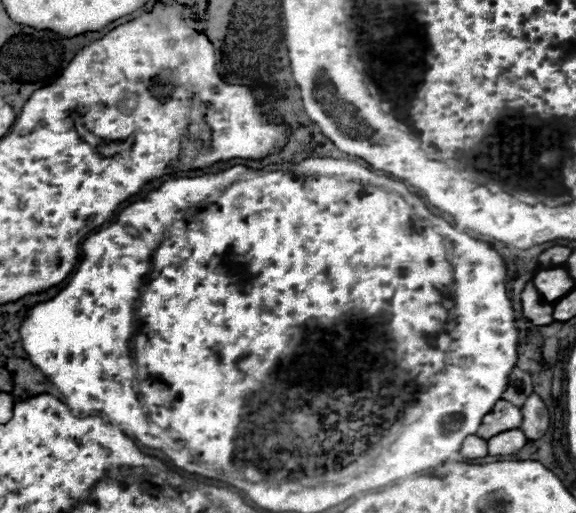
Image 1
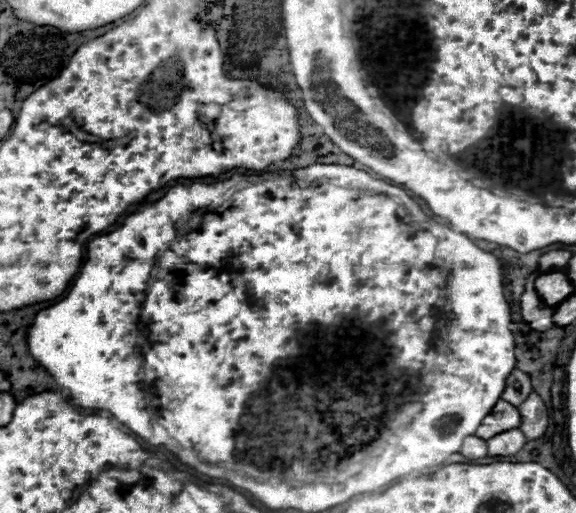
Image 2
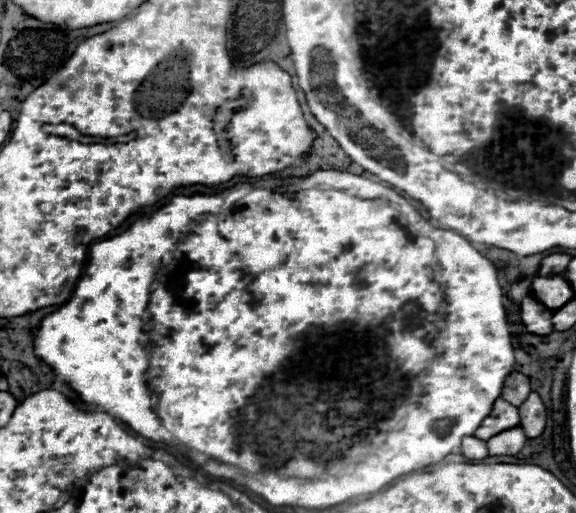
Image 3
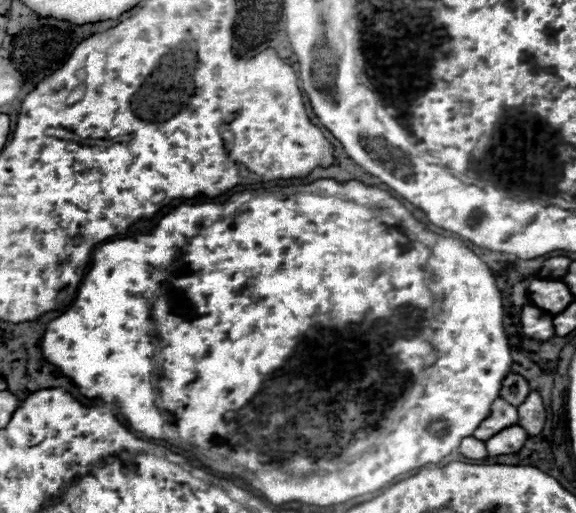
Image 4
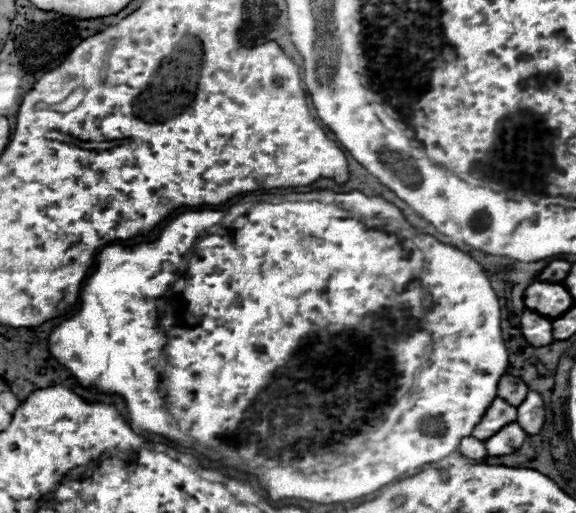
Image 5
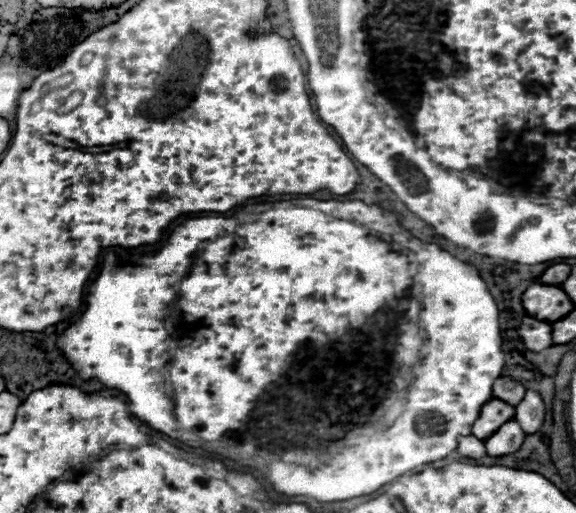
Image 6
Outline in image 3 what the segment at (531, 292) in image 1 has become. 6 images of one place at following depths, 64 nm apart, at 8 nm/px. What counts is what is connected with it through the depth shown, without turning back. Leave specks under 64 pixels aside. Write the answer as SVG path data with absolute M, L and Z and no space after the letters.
M530 294L522 300L522 310L520 310L520 318L526 326L528 332L538 334L538 336L546 336L554 330L552 326L552 310L544 308L542 304L536 302L536 298L532 298Z

